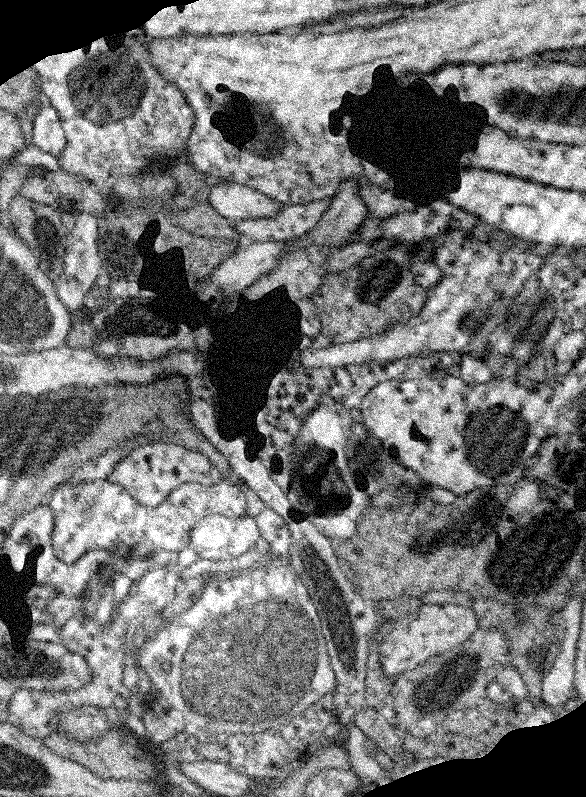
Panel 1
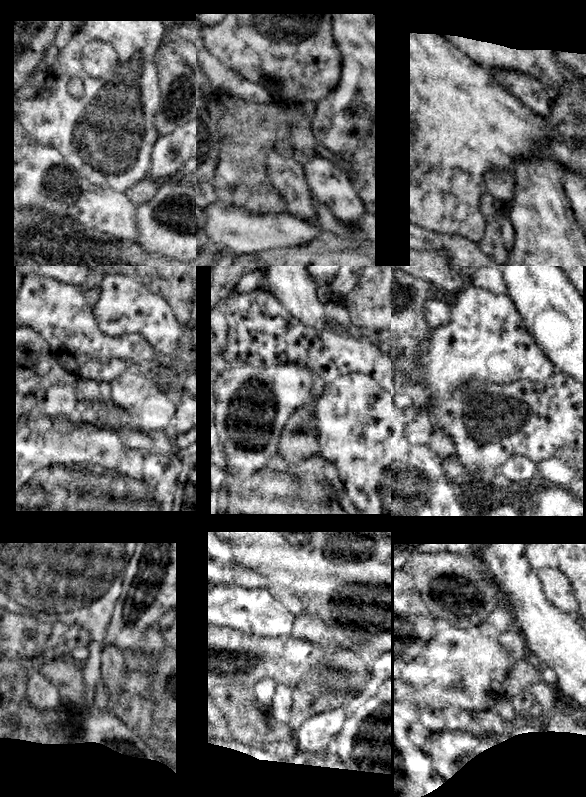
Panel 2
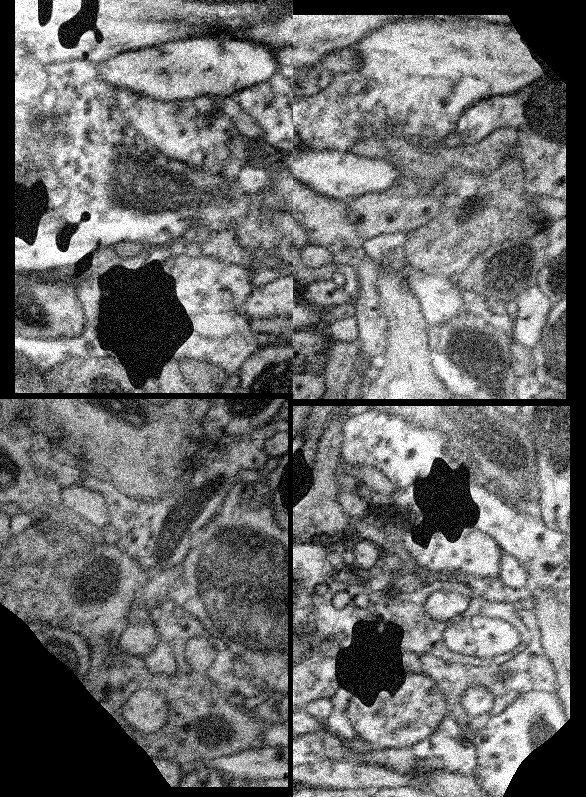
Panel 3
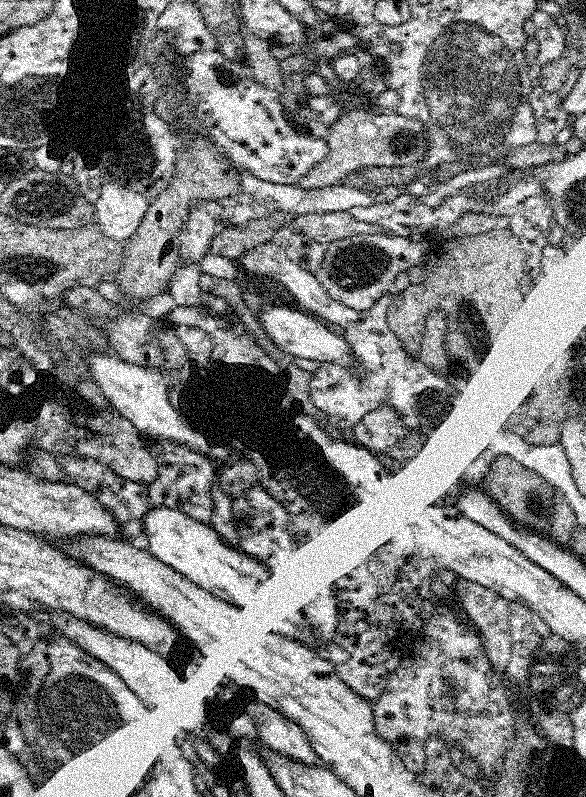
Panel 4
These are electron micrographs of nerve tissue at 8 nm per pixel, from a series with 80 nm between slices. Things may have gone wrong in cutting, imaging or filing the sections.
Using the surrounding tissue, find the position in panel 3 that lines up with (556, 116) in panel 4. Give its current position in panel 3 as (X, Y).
(175, 622)

